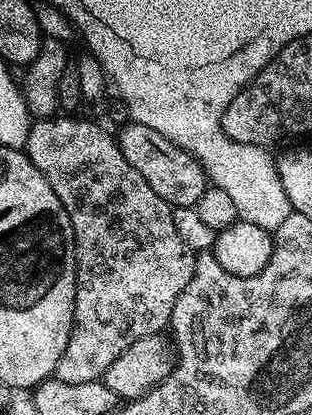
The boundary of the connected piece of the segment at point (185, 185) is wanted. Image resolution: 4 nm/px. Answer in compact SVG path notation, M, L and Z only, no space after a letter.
M130 120L116 131L115 137L123 156L151 184L151 189L170 206L196 206L199 196L203 196L207 185L207 170L202 166L196 154L187 152L178 143L160 134L155 126L148 126L144 120Z

